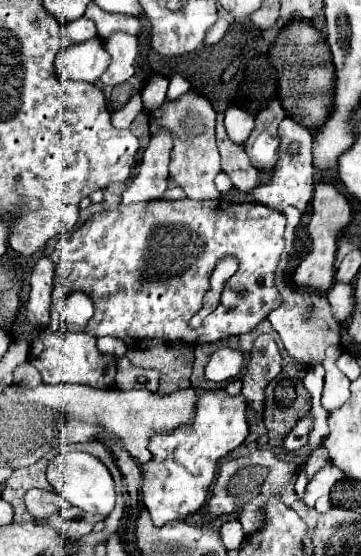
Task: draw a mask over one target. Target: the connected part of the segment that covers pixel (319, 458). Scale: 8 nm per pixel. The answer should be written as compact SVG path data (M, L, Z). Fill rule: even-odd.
M317 450L317 452L313 454L313 460L311 460L311 462L307 462L307 476L309 476L309 478L313 478L313 476L315 476L315 472L327 464L327 458L329 458L329 456L327 456L327 452L325 452L325 450Z

